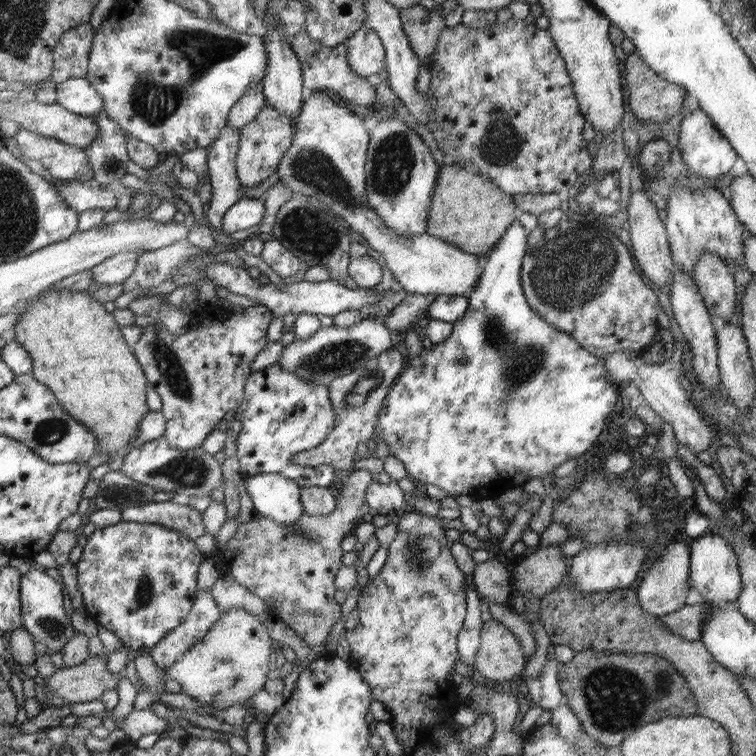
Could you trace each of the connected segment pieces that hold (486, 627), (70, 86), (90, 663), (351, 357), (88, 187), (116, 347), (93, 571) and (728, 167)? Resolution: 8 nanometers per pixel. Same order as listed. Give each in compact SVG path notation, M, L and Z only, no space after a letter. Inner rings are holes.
M493 617L483 624L473 673L486 683L506 684L524 668L520 639Z
M72 78L55 85L57 103L74 114L100 119L104 115L99 92L85 78Z
M92 655L82 664L56 669L44 682L56 696L77 703L99 700L106 690L117 688L120 677L107 669L107 659Z
M362 319L350 328L321 326L308 338L294 339L284 347L279 365L306 382L329 385L335 378L360 369L372 358L392 347L392 334L382 320Z
M59 181L59 183L57 183ZM60 181L53 182L57 193L64 202L76 212L102 207L107 212L115 212L116 197L112 191L102 190L98 185L83 181Z
M50 288L44 293L38 294L35 300L29 300L23 305L23 313L20 315L19 322L14 327L12 337L15 338L20 344L28 351L30 358L33 360L33 367L31 373L34 378L39 379L44 383L44 386L51 390L51 393L55 395L59 404L63 407L66 414L72 415L78 422L82 422L87 430L91 430L92 434L95 434L97 440L97 452L99 454L108 454L110 458L106 465L110 467L111 471L118 471L126 459L131 446L136 445L137 432L139 432L141 421L147 416L148 412L151 412L146 405L146 382L147 375L140 366L135 354L130 352L130 346L124 342L124 338L120 336L120 325L114 320L114 317L110 312L106 312L104 303L98 302L92 295L86 290L65 290L65 288Z
M118 522L94 530L75 563L87 616L138 652L154 648L188 618L196 597L196 572L205 560L192 540L154 524Z
M702 109L692 110L682 122L680 122L679 146L682 147L682 155L686 166L695 176L702 176L708 180L721 178L731 172L738 158L737 152L732 148L729 140L724 139L718 128L712 123L708 114Z

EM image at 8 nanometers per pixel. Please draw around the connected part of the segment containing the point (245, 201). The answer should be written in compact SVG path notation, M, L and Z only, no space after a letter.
M242 197L224 214L222 223L224 232L230 235L233 232L238 232L238 230L252 228L252 226L260 224L264 216L264 210L262 198Z

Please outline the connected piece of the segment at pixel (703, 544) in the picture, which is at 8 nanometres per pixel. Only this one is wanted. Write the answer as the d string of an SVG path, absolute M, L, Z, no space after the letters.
M703 535L690 544L690 587L702 596L708 604L735 603L742 592L741 574L738 566L738 557L719 535Z

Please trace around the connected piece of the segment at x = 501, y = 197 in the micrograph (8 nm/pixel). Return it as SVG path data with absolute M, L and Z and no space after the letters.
M445 161L445 165L440 167L439 184L435 186L435 196L431 200L427 233L444 239L444 242L451 243L460 250L467 251L468 254L484 255L498 244L518 215L513 195L504 192L496 186L496 183L484 178L480 173L472 173L460 164Z

